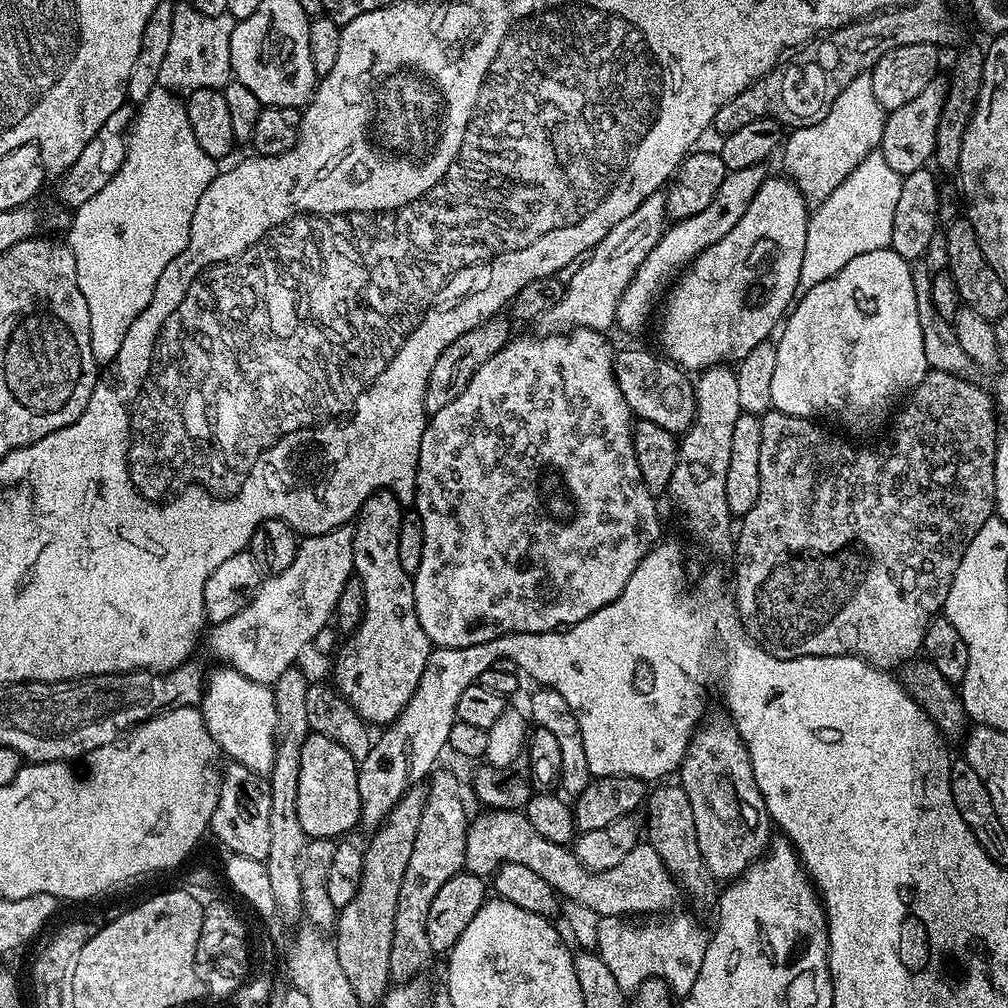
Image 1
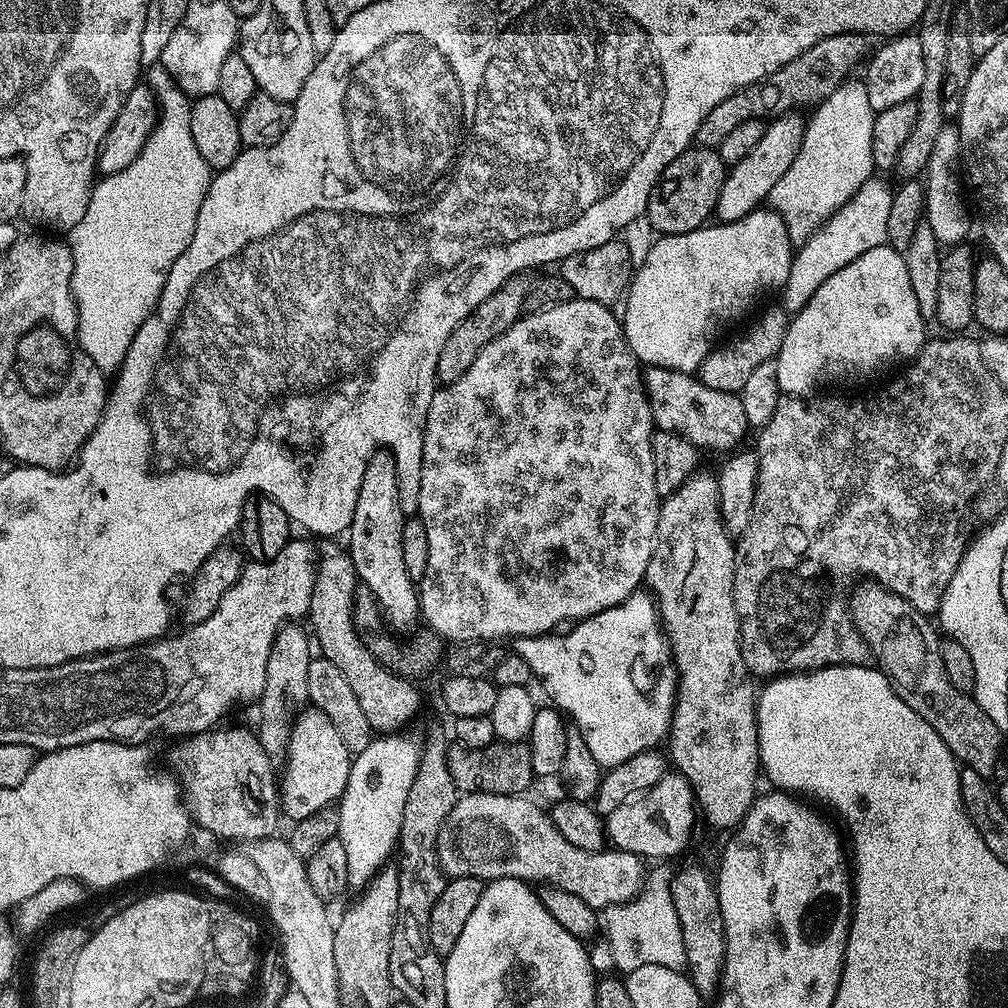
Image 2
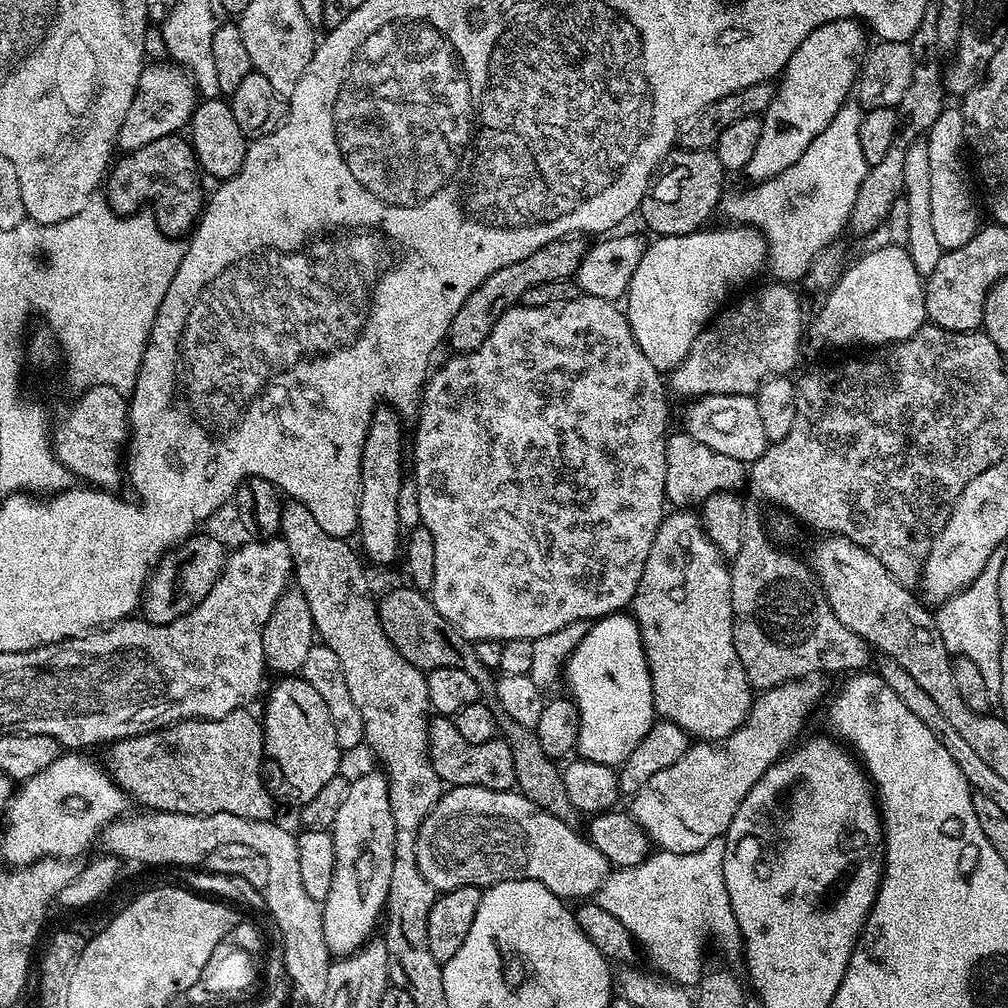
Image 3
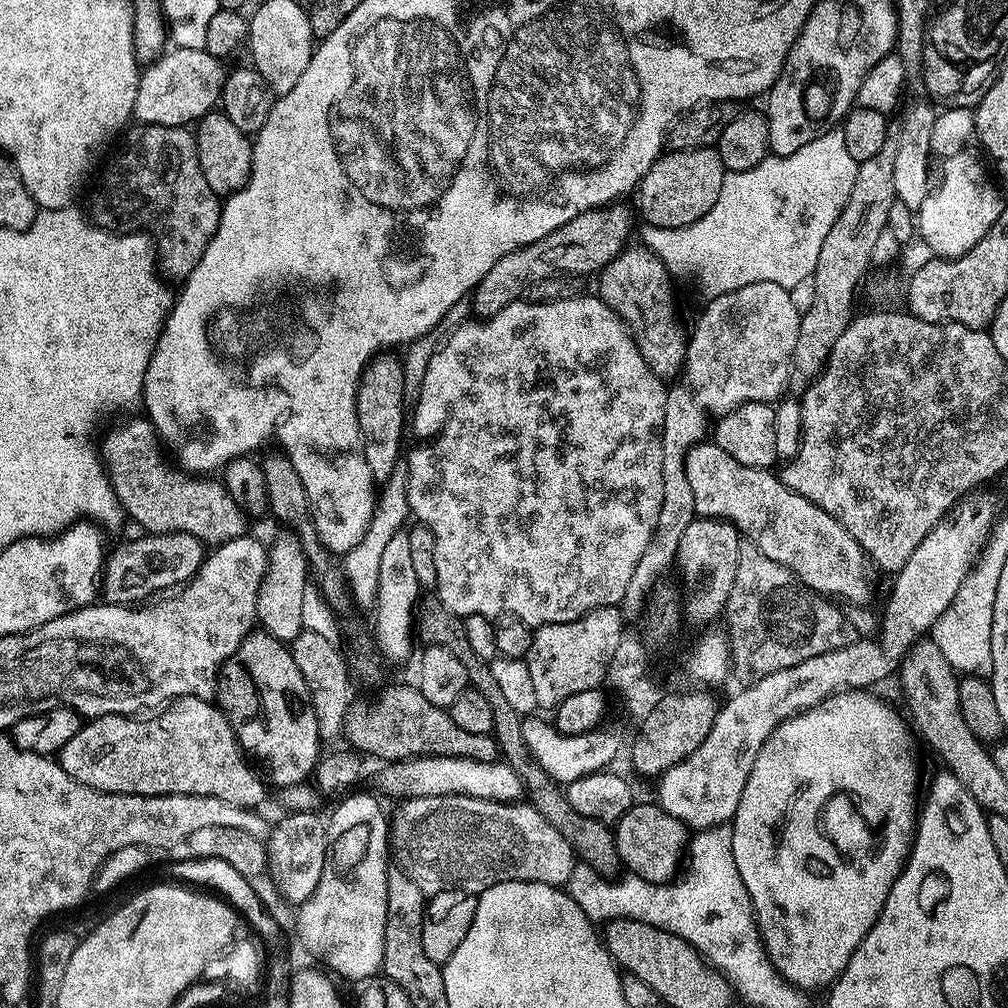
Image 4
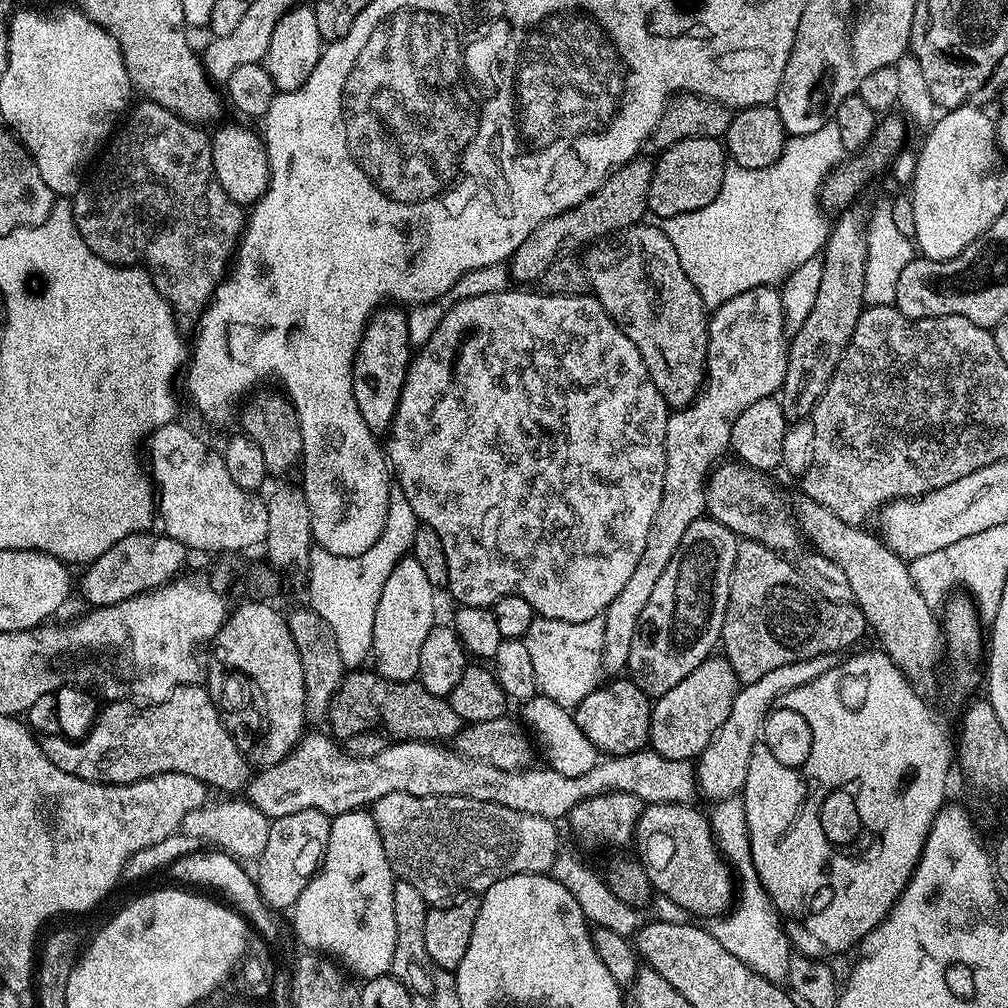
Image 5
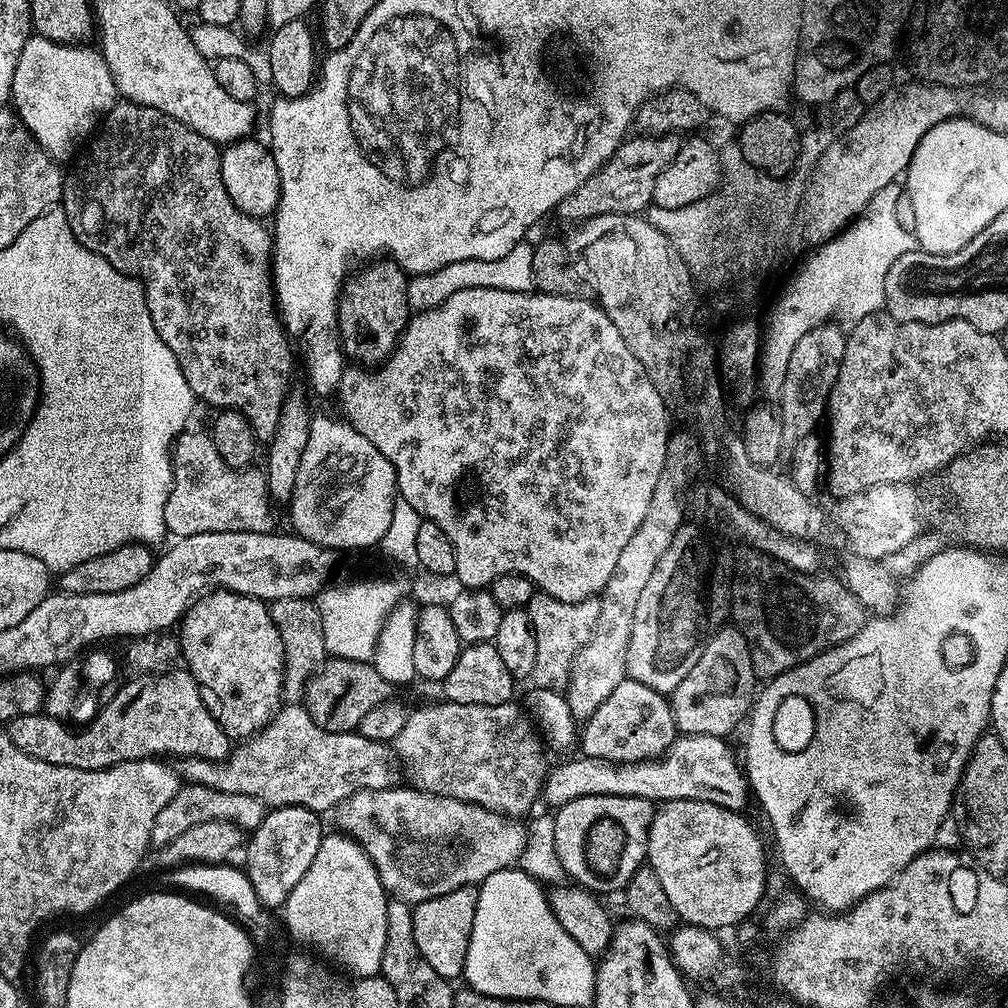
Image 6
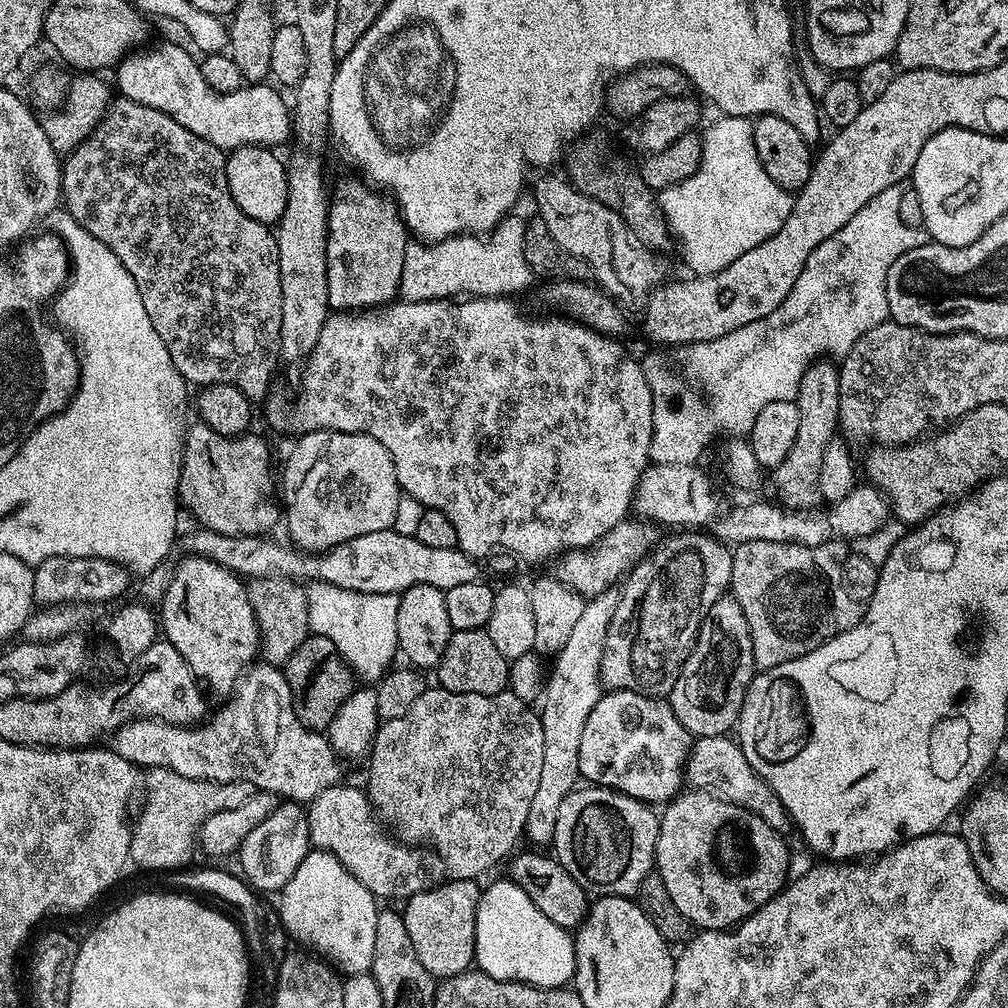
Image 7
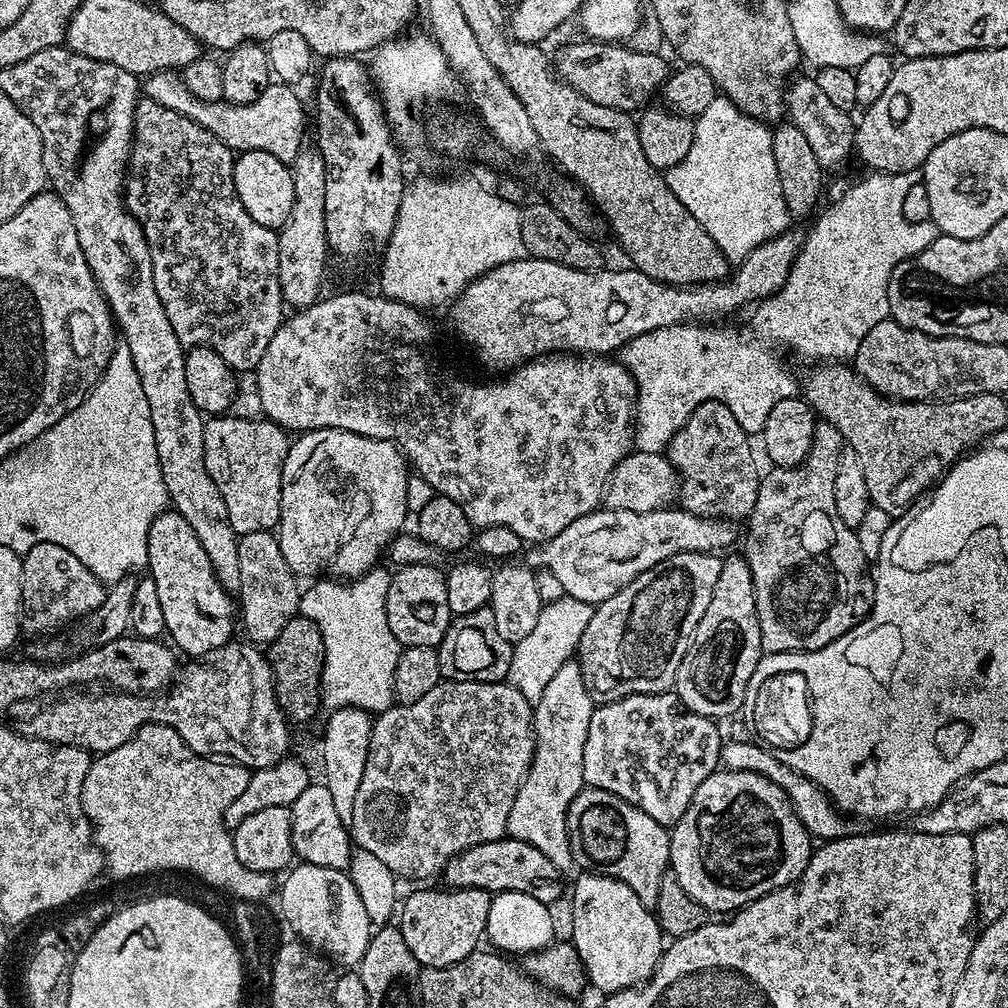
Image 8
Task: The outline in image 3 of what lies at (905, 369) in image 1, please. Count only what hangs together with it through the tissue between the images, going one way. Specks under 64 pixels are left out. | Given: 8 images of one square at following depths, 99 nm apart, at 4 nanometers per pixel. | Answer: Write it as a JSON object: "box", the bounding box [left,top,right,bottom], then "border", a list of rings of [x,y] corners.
{"box":[812,246,928,348],"border":[[[883,246],[865,254],[827,289],[824,305],[812,320],[812,336],[820,344],[848,348],[851,344],[891,346],[923,328],[928,315],[924,305],[924,280],[914,270],[907,247]]]}

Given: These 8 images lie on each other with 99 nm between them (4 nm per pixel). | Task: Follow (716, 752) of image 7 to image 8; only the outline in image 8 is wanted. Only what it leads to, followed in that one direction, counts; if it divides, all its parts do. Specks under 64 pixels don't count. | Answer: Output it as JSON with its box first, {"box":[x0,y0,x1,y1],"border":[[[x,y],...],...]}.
{"box":[720,739,850,842],"border":[[[751,739],[748,740],[732,740],[729,744],[727,741],[721,747],[720,758],[723,767],[727,771],[737,772],[738,770],[746,770],[747,772],[757,772],[766,778],[770,778],[770,782],[774,782],[787,794],[788,801],[791,802],[792,808],[798,814],[802,826],[806,826],[808,833],[817,841],[827,842],[849,835],[850,828],[848,828],[847,822],[844,821],[847,820],[845,813],[841,812],[833,804],[832,797],[827,792],[822,791],[814,781],[803,776],[801,772],[790,770],[790,766],[783,764],[776,757],[775,752],[761,746],[759,743],[753,742]]]}

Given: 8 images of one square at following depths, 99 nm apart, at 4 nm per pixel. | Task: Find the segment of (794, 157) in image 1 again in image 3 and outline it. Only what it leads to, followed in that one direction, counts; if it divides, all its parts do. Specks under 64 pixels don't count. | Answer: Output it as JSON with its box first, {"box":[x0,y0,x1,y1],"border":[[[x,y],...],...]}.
{"box":[722,102,869,282],"border":[[[845,102],[834,114],[834,122],[806,146],[806,154],[790,166],[790,170],[782,170],[769,180],[761,180],[753,183],[752,188],[745,190],[741,196],[725,195],[722,200],[722,212],[729,216],[729,221],[735,222],[740,226],[757,228],[764,235],[764,241],[768,243],[768,263],[767,267],[772,268],[772,272],[777,281],[796,282],[803,281],[808,275],[817,256],[825,251],[824,248],[840,231],[848,228],[848,219],[854,210],[854,198],[858,198],[858,186],[866,178],[869,165],[866,158],[862,158],[862,146],[858,143],[858,126],[862,126],[864,112],[859,103]]]}

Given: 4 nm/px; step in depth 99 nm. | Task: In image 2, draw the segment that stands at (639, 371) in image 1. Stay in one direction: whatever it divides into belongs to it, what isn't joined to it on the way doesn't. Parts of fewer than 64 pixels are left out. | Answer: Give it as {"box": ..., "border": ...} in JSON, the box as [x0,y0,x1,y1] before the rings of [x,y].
{"box":[643,366,750,453],"border":[[[648,366],[643,369],[644,393],[650,406],[652,423],[661,432],[676,432],[695,444],[697,449],[713,448],[731,453],[739,449],[744,435],[750,432],[746,410],[735,392],[723,392],[700,383],[693,373]]]}

